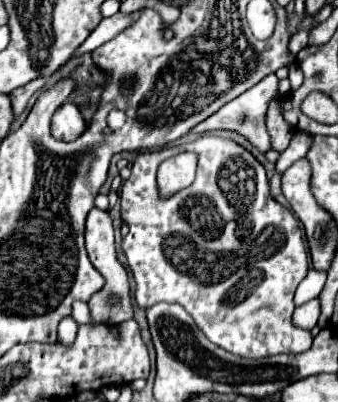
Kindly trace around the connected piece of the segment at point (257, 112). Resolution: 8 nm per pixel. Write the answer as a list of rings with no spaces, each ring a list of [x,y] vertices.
[[[267,75],[263,81],[259,81],[255,87],[251,87],[249,91],[245,91],[243,95],[239,95],[237,99],[229,101],[227,105],[223,105],[217,113],[213,113],[211,117],[207,117],[205,121],[201,121],[199,125],[195,125],[191,129],[191,133],[207,133],[207,131],[217,131],[217,129],[225,129],[225,131],[235,131],[239,135],[243,135],[257,151],[265,153],[271,149],[269,143],[269,133],[265,127],[265,113],[267,113],[267,105],[271,103],[271,97],[275,97],[275,93],[279,93],[277,89],[279,79],[275,75]]]

